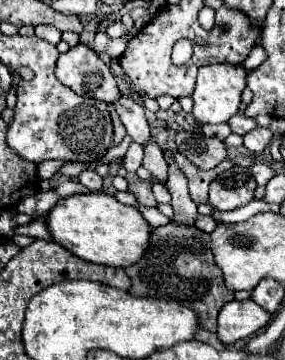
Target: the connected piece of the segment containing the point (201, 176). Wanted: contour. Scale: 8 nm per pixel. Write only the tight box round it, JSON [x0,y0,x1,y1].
[173,153,233,205]

